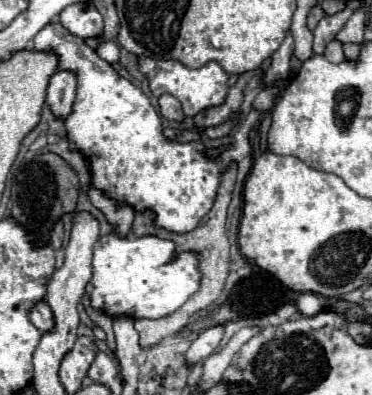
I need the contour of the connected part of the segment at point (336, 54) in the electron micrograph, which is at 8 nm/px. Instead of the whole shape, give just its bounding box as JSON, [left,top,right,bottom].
[324,39,344,63]

